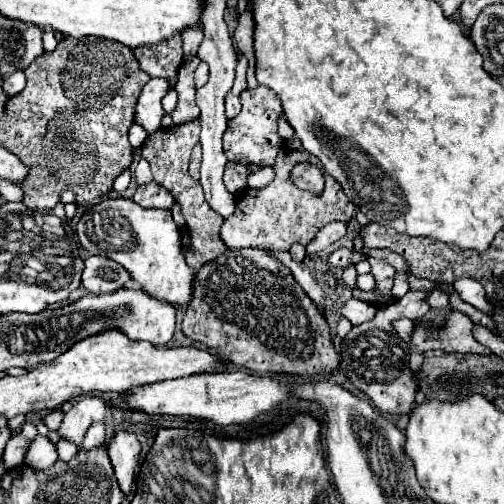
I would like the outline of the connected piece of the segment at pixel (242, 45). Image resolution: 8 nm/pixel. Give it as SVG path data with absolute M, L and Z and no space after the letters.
M244 11L238 17L238 27L234 31L234 45L248 59L248 73L246 73L248 87L256 87L258 85L258 81L254 77L254 61L256 59L254 59L254 47L252 47L252 43L254 43L254 21L252 21L252 13Z

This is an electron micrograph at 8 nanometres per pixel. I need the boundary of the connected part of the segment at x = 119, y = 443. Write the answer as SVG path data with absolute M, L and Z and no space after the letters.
M118 431L108 445L108 457L114 467L114 475L118 479L118 485L124 495L132 491L134 477L136 477L136 467L140 459L140 443L134 433L128 431Z

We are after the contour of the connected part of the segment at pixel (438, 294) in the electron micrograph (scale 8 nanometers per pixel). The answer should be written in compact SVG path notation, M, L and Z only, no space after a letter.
M434 289L434 291L430 291L430 295L426 297L426 301L430 303L430 307L434 307L434 309L442 309L442 307L446 307L448 305L448 293L444 293L442 289Z

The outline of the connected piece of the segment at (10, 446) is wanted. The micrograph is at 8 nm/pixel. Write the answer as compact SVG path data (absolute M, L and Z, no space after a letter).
M26 421L26 423L22 425L22 433L20 433L20 435L14 435L14 437L6 443L4 461L6 461L6 467L8 467L8 469L22 465L22 459L24 459L28 447L30 447L30 443L34 441L34 437L36 437L36 427Z

